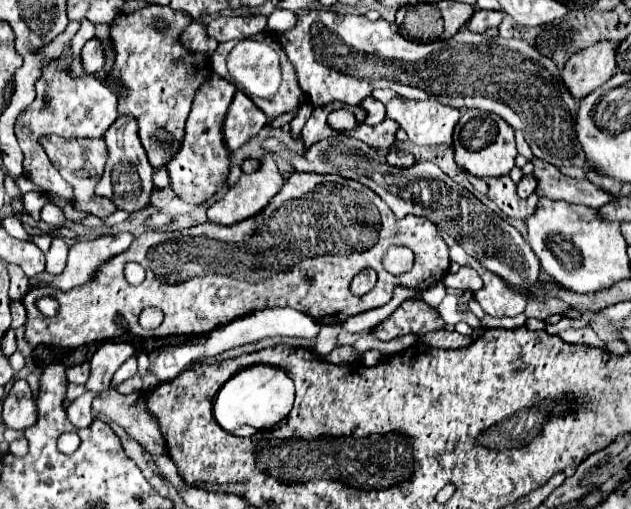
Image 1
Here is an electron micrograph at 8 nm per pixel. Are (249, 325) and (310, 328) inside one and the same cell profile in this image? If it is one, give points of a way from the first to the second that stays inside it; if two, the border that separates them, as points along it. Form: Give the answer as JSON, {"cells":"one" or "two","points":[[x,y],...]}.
{"cells":"one","points":[[279,322]]}

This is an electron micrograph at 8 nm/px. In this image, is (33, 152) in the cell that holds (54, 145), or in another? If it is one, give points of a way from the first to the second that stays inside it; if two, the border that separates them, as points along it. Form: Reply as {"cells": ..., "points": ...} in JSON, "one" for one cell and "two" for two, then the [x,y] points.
{"cells":"two","points":[[74,196],[72,186],[69,185],[69,182],[66,182],[60,171],[52,164],[40,140],[51,135],[58,135],[67,139],[104,139]]}

